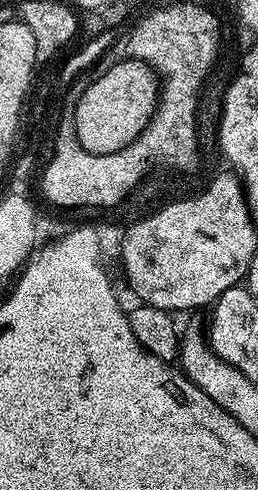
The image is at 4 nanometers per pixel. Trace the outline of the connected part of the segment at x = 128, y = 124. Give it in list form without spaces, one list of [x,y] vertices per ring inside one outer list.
[[[125,57],[114,64],[114,68],[99,76],[94,84],[90,84],[90,88],[82,93],[82,98],[74,107],[74,133],[82,148],[95,154],[109,154],[129,146],[148,127],[149,120],[156,114],[160,87],[156,71],[145,62]]]

